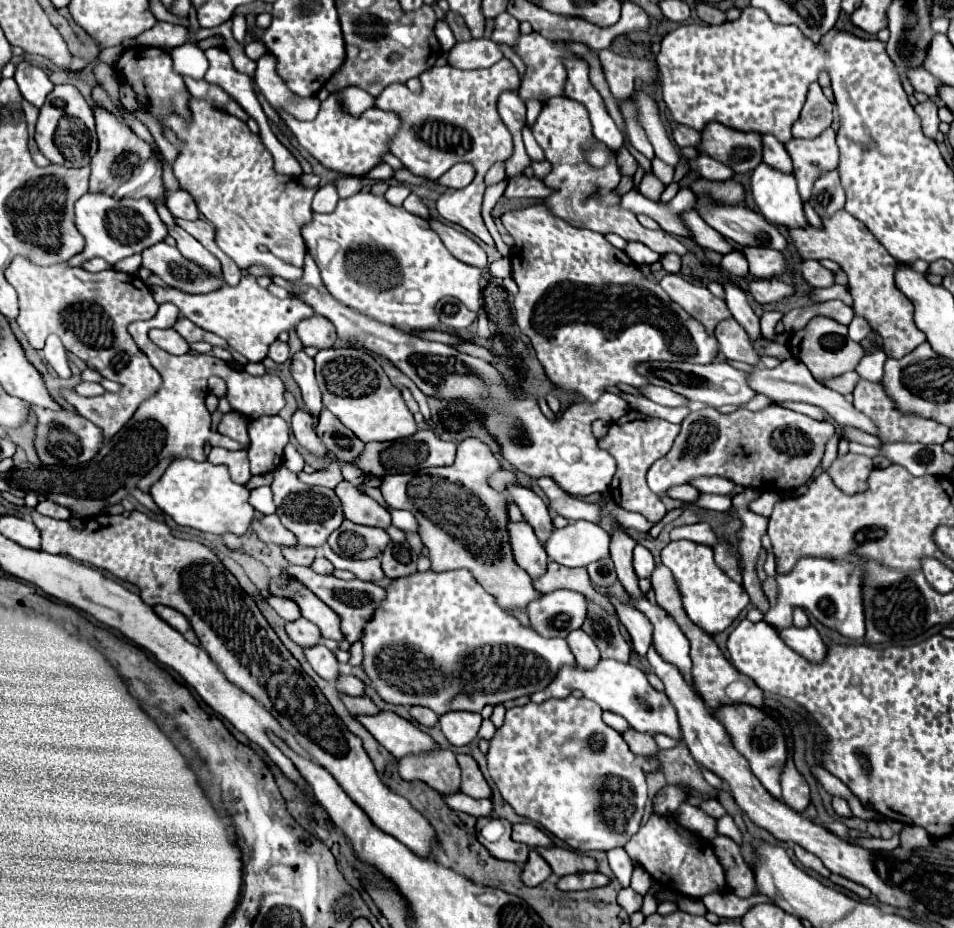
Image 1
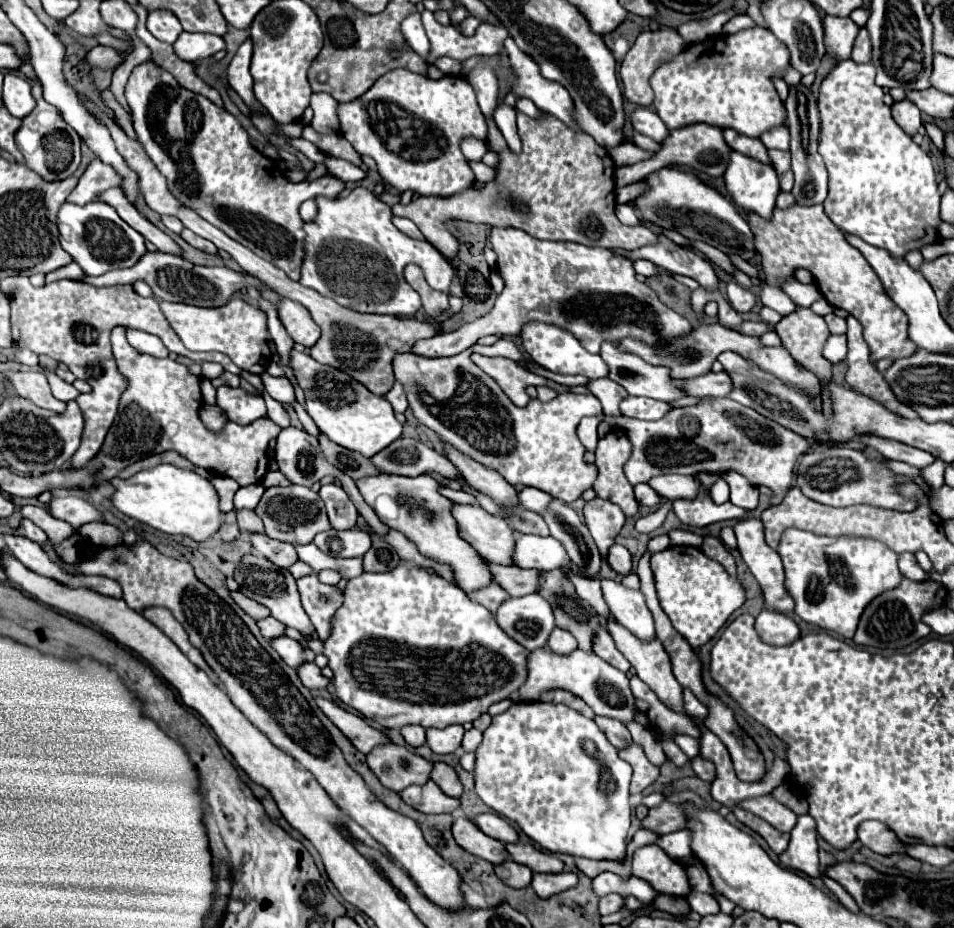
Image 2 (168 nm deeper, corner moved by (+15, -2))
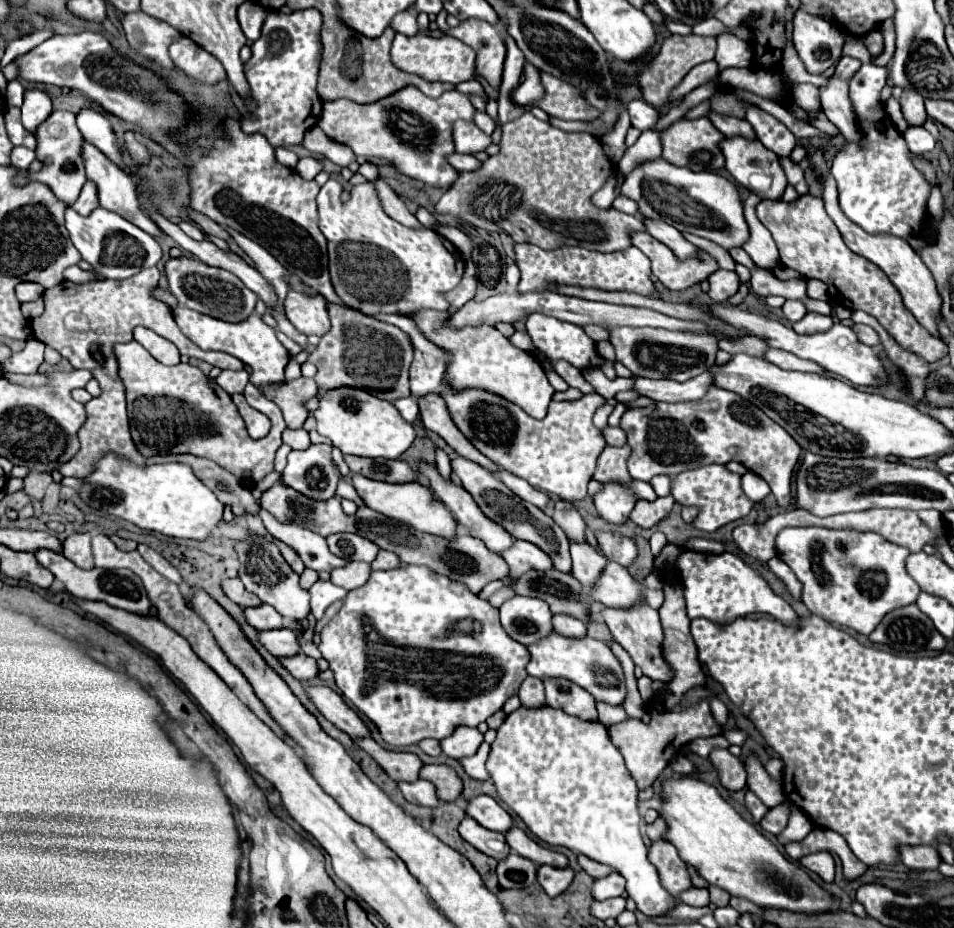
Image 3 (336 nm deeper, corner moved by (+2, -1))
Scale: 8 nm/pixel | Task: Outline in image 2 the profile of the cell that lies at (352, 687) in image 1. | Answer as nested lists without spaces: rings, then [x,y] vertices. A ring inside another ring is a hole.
[[[305,662],[303,666],[297,668],[301,682],[309,688],[309,690],[325,690],[329,686],[329,678],[325,678],[321,674],[321,668],[315,662]]]

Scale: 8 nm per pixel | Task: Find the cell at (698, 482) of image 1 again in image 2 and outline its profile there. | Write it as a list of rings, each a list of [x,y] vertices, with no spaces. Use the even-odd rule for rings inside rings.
[[[665,474],[665,476],[655,476],[649,480],[649,486],[663,496],[663,500],[677,500],[677,498],[689,498],[697,496],[697,484],[695,476],[681,476],[681,474]]]

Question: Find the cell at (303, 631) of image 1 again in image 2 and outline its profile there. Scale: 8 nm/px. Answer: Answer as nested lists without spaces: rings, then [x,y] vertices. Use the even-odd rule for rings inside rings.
[[[271,616],[259,620],[257,624],[259,624],[261,634],[263,634],[267,640],[275,640],[277,636],[283,636],[283,634],[285,634],[285,624],[281,624],[279,620],[273,620]]]

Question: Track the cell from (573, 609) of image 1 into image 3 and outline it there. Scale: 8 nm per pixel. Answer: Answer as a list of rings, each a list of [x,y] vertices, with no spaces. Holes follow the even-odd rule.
[[[514,595],[500,607],[504,631],[518,643],[530,645],[552,631],[552,611],[542,599]]]

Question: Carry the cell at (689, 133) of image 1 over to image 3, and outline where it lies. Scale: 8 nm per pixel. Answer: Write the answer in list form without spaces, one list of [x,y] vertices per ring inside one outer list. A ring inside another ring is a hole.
[[[636,99],[636,101],[630,101],[628,103],[628,113],[630,113],[630,123],[632,127],[640,129],[640,131],[646,131],[646,129],[652,129],[656,125],[656,121],[660,119],[658,111],[654,107],[650,107],[646,101],[642,99]]]

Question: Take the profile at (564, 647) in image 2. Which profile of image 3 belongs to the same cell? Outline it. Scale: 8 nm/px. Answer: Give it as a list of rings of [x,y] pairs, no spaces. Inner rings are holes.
[[[554,615],[552,619],[554,631],[566,637],[584,637],[586,635],[586,625],[570,615]]]

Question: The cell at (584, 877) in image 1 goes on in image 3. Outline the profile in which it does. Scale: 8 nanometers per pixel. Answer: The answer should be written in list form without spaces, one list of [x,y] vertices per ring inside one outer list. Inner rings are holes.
[[[540,865],[538,867],[538,883],[550,897],[558,897],[560,893],[566,891],[566,887],[572,883],[574,871],[570,867],[556,869],[550,865]]]

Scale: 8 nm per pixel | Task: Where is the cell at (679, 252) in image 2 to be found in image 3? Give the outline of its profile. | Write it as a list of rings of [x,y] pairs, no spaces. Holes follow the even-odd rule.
[[[645,217],[642,218],[642,221],[646,226],[647,232],[655,239],[666,243],[666,245],[676,253],[678,259],[686,259],[686,257],[690,257],[690,255],[694,255],[694,253],[698,251],[698,249],[696,249],[692,243],[688,243],[674,227],[664,223],[664,221]]]

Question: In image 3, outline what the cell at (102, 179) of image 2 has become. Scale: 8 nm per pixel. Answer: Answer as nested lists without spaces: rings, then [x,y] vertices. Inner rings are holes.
[[[88,181],[82,187],[82,193],[78,197],[78,201],[74,203],[74,211],[78,211],[80,215],[90,215],[90,211],[94,211],[98,207],[98,195],[96,195],[96,185],[92,181]]]

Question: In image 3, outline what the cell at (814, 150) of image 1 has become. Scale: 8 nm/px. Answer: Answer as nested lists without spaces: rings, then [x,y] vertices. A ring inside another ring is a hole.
[[[780,159],[780,165],[788,177],[788,183],[798,191],[798,195],[806,195],[808,183],[804,179],[804,171],[800,169],[800,165],[794,165],[790,159]]]

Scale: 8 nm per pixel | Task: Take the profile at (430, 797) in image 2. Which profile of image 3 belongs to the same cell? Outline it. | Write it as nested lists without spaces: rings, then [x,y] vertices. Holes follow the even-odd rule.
[[[416,779],[412,783],[400,781],[398,787],[400,787],[404,799],[410,803],[428,805],[428,807],[436,807],[440,803],[440,799],[436,795],[436,787],[430,781],[422,781],[422,779]]]

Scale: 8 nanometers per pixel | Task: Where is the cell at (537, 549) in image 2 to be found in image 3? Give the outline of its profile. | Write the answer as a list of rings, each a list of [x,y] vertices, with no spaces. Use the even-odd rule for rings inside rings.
[[[516,541],[508,551],[502,553],[502,557],[506,559],[506,563],[510,567],[510,573],[514,577],[526,573],[528,569],[546,571],[546,569],[552,567],[550,557],[528,541]]]

